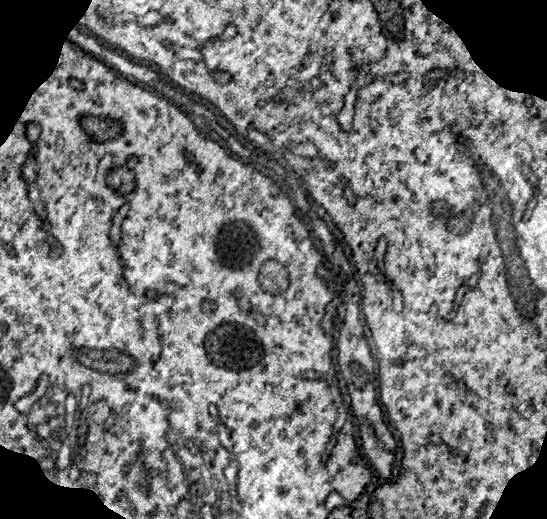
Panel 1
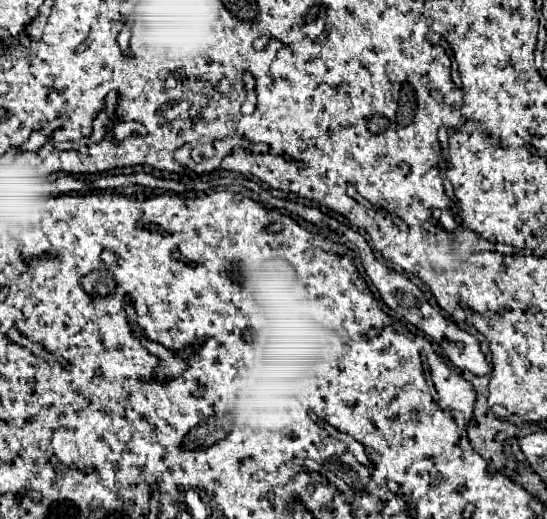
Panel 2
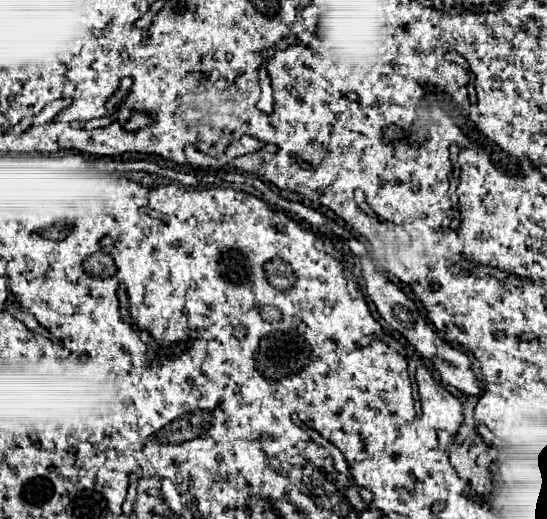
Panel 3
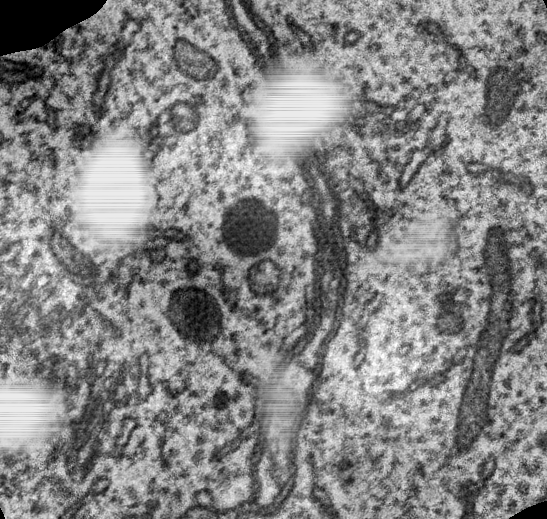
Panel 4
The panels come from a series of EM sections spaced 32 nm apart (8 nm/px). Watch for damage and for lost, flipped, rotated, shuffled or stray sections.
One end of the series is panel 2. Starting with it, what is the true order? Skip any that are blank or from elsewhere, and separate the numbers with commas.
2, 3, 1, 4

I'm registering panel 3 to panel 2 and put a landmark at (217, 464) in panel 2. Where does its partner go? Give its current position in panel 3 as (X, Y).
(196, 457)

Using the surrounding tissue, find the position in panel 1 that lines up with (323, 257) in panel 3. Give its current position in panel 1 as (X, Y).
(317, 282)

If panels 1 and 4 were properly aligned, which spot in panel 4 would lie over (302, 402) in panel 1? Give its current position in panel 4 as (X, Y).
(226, 397)

